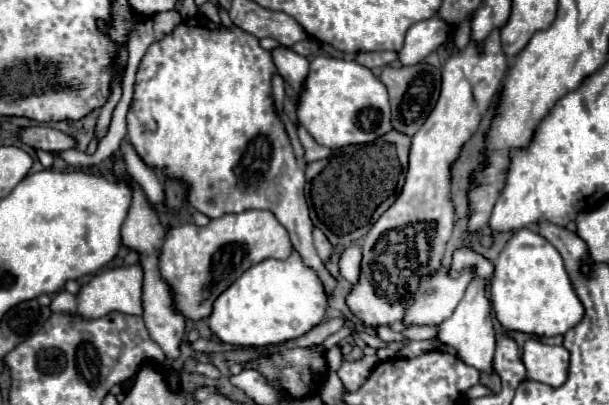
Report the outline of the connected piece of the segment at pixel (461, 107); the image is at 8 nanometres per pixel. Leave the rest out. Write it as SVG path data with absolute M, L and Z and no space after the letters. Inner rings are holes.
M494 28L484 42L478 44L470 40L464 50L450 54L446 60L436 108L420 132L412 136L410 168L402 194L370 228L362 244L360 282L348 294L346 302L366 326L376 328L400 322L400 316L404 316L404 300L408 300L408 292L416 288L416 280L442 264L454 226L452 204L448 204L448 164L456 160L460 144L476 132L506 72L508 60L500 46L498 28Z

